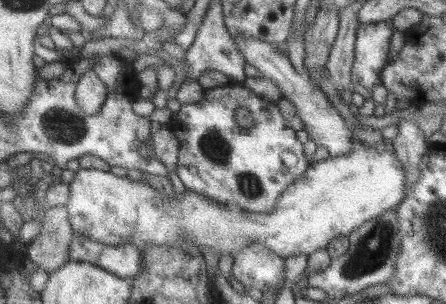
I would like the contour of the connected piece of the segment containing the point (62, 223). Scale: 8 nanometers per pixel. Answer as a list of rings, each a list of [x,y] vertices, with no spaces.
[[[67,206],[49,208],[42,233],[28,251],[37,265],[48,274],[58,272],[70,262],[75,228]]]

